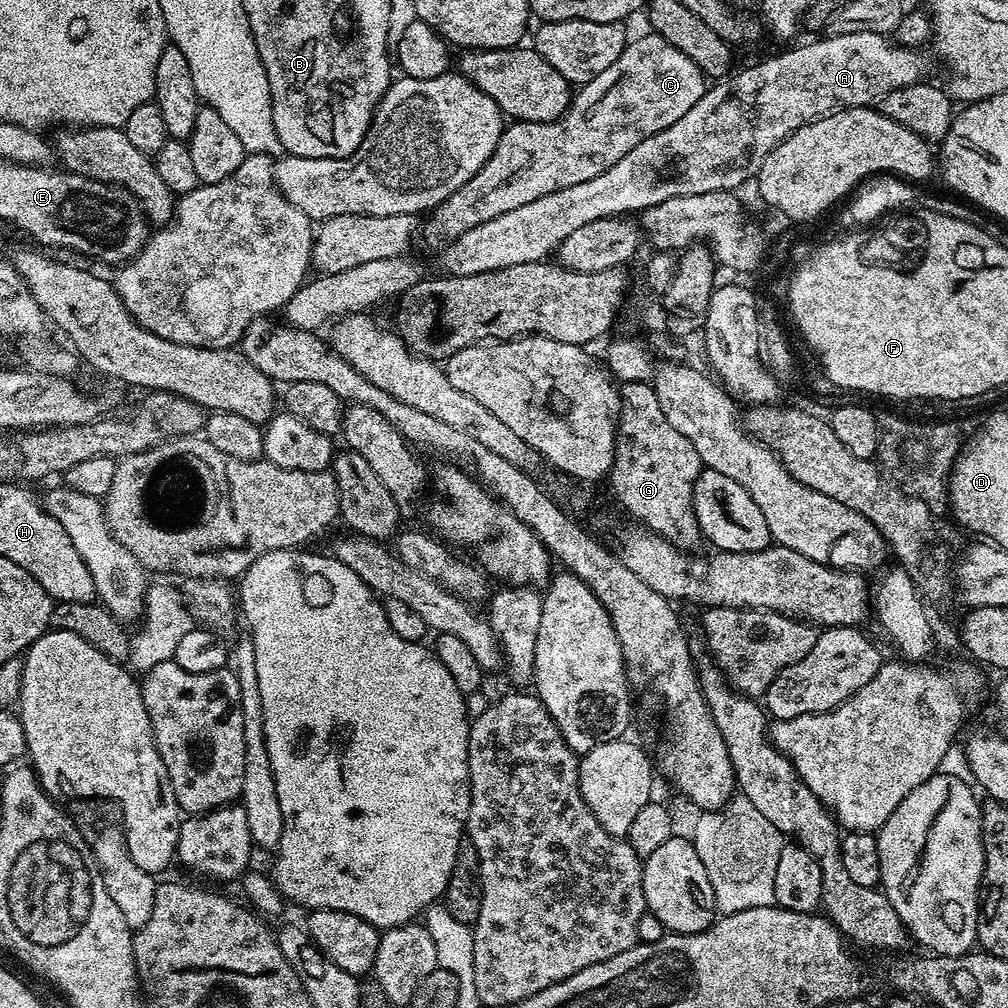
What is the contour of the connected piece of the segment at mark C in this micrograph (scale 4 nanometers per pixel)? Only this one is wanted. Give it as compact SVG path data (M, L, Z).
M647 34L629 39L624 45L618 59L598 74L598 78L590 78L590 82L579 85L571 97L568 109L556 120L550 122L526 122L518 120L509 123L504 129L502 138L490 154L490 158L454 194L447 196L437 208L431 209L427 217L428 225L423 225L422 232L433 236L439 242L457 240L466 230L478 226L482 222L490 222L490 218L498 218L498 214L506 214L506 210L518 210L518 206L526 206L526 202L534 202L546 194L566 186L578 186L578 182L586 182L614 166L618 158L630 154L638 142L646 142L654 134L666 130L666 126L674 126L698 98L706 91L706 77L702 69L694 63L682 50L678 50L655 34Z

